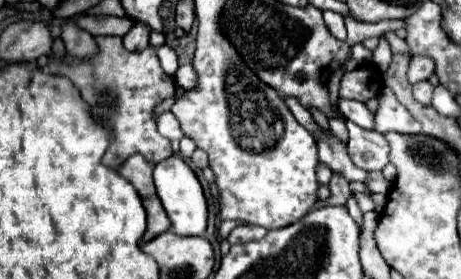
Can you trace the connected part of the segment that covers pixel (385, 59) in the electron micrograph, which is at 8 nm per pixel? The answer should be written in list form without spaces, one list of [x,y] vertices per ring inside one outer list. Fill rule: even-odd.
[[[380,35],[378,39],[380,39],[380,43],[378,43],[376,51],[374,51],[374,65],[378,67],[378,71],[380,71],[380,73],[384,73],[384,71],[388,69],[390,61],[392,61],[392,53],[390,53],[390,45],[388,45],[386,37],[384,37],[384,35]]]

